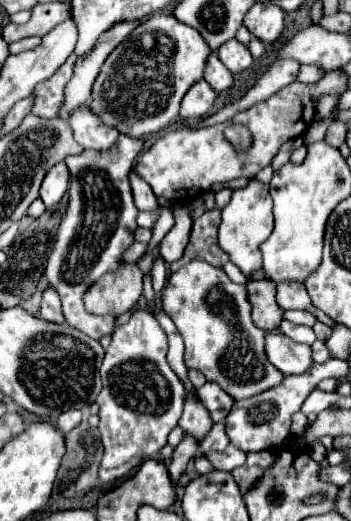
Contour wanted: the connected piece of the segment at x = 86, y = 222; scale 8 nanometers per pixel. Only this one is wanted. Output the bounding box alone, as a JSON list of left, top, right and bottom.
[45,136,143,340]

